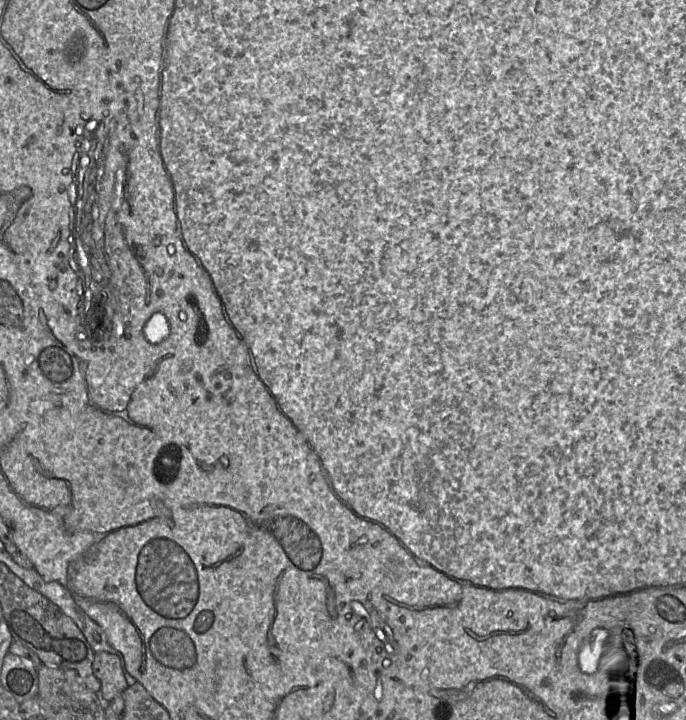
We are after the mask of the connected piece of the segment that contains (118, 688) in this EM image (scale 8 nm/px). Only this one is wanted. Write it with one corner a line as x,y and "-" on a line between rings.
96,652
92,665
93,674
101,683
102,700
109,704
129,686
123,674
120,659
108,652

